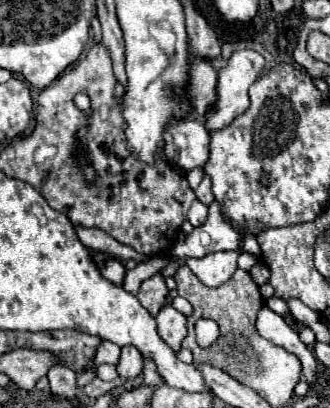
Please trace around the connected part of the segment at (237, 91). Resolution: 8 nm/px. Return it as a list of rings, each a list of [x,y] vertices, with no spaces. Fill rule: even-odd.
[[[254,50],[234,52],[232,58],[222,66],[222,70],[218,70],[216,100],[214,100],[214,106],[210,106],[210,110],[206,112],[206,118],[204,118],[204,126],[206,126],[208,132],[226,128],[236,116],[240,116],[242,112],[248,110],[248,106],[250,106],[248,88],[258,80],[262,70],[264,70],[264,58],[258,52],[254,52]]]

